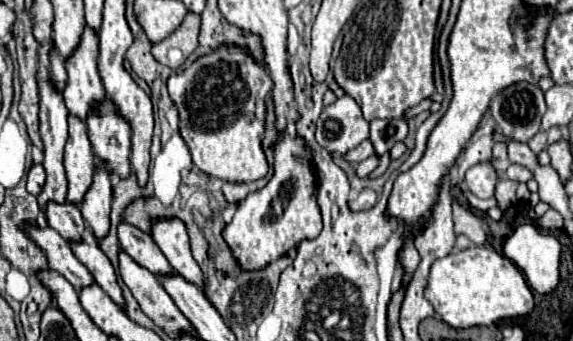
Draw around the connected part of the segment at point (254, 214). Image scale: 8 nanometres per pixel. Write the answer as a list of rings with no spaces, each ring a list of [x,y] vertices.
[[[282,136],[274,146],[274,176],[270,182],[242,200],[236,214],[224,228],[224,240],[242,270],[262,270],[306,238],[316,238],[322,230],[322,216],[316,202],[316,176],[310,152],[300,138]]]

